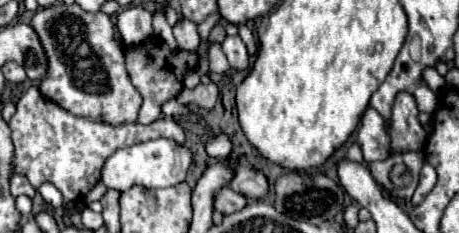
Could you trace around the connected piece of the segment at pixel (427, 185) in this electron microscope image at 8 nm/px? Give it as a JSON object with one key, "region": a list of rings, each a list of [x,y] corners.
{"region":[[[426,162],[424,168],[422,168],[422,172],[420,172],[418,188],[416,188],[414,196],[412,196],[412,206],[418,206],[434,186],[436,186],[436,170]]]}

